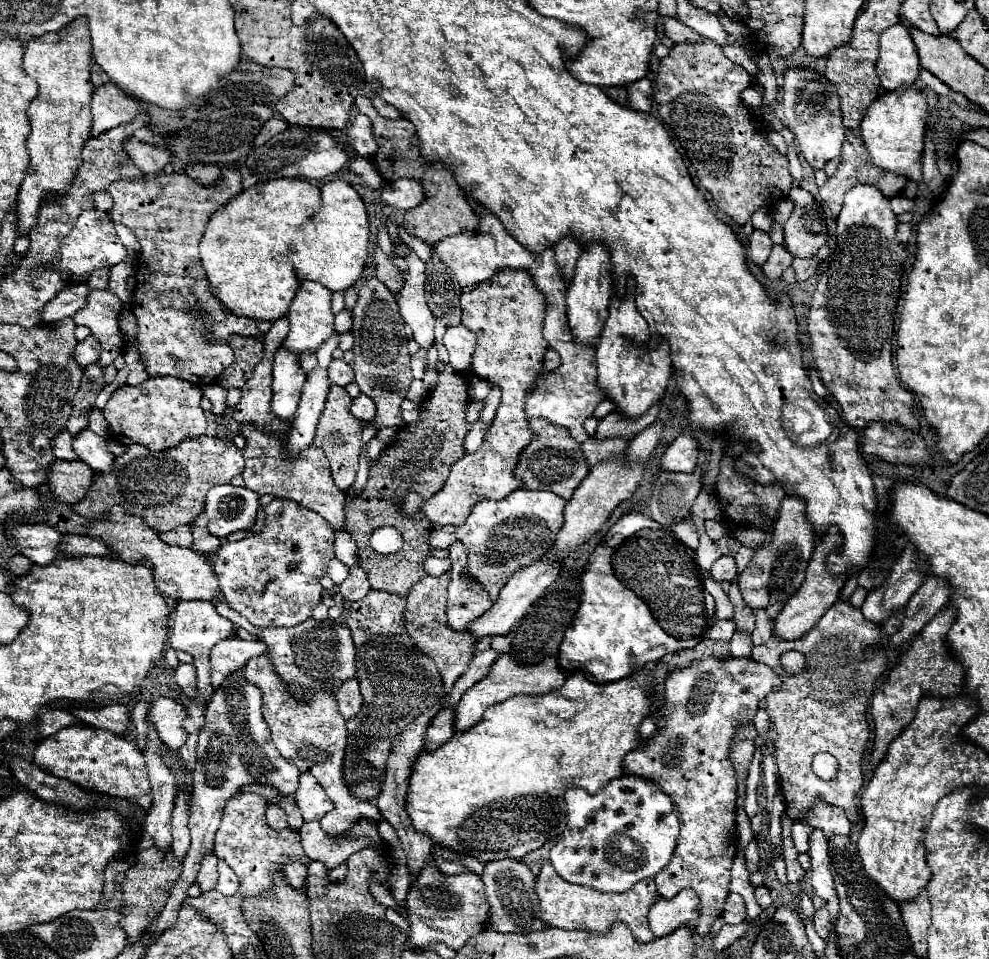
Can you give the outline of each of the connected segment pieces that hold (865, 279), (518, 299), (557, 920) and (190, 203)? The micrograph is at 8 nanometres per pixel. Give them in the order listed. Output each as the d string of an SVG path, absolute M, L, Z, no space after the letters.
M875 185L851 187L845 193L845 203L837 217L837 247L829 257L827 269L819 275L819 281L817 277L815 279L811 277L803 283L785 283L785 291L789 293L793 307L795 305L805 307L815 367L827 391L831 391L837 403L841 405L845 421L855 429L863 429L873 421L881 421L919 433L921 427L919 409L917 405L913 405L915 403L913 395L899 385L891 361L893 359L891 337L895 323L893 319L901 289L901 271L903 271L903 263L907 261L905 247L895 241L895 229L897 229L897 217L889 207L889 199Z
M503 269L493 279L481 283L469 293L463 293L461 309L463 325L477 335L477 345L469 367L481 379L495 381L503 391L503 399L481 447L451 467L451 473L439 493L423 499L415 491L409 491L409 495L397 503L399 513L415 515L421 511L433 525L463 525L477 501L503 499L511 491L519 489L521 483L513 477L513 467L521 449L531 439L529 421L523 415L523 399L529 387L535 383L543 355L549 347L541 333L545 317L543 295L539 289L535 289L531 275L521 269Z
M543 863L541 873L537 875L537 881L535 881L535 893L539 897L541 919L545 921L547 927L579 929L579 931L589 931L589 933L603 935L603 933L609 933L611 927L619 919L625 925L629 925L633 937L639 943L647 943L647 941L655 939L651 929L649 929L649 923L647 923L649 905L653 905L653 901L657 899L657 887L655 887L653 879L639 881L639 885L635 885L627 893L599 893L595 889L579 887L579 885L563 881L563 877L559 877L555 873L551 863Z
M232 167L221 169L221 177L215 187L197 185L185 173L161 175L155 179L145 179L143 183L131 183L127 179L119 179L107 187L109 195L113 197L113 207L109 211L109 217L115 223L129 227L141 243L131 309L137 317L137 329L139 329L137 333L139 363L151 377L175 375L199 387L211 385L217 381L219 373L223 373L223 369L233 361L233 349L229 347L227 339L233 333L239 333L245 337L259 335L259 327L257 327L259 323L255 319L231 315L229 309L211 293L207 285L207 273L199 261L199 241L205 233L207 221L215 211L223 207L222 201L228 201L242 190L240 172Z

